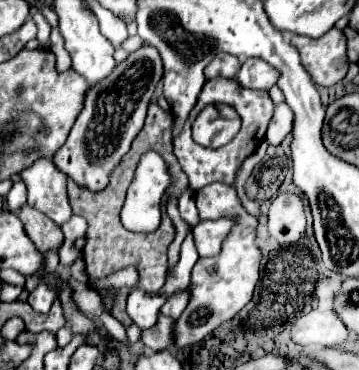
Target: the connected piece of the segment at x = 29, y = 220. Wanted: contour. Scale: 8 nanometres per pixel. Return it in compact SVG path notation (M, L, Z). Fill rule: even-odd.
M22 205L16 217L22 221L26 235L32 239L36 249L40 249L40 253L46 253L50 249L56 249L56 251L60 249L62 231L54 221L48 221L44 213L40 213L38 209L32 209L30 205Z

